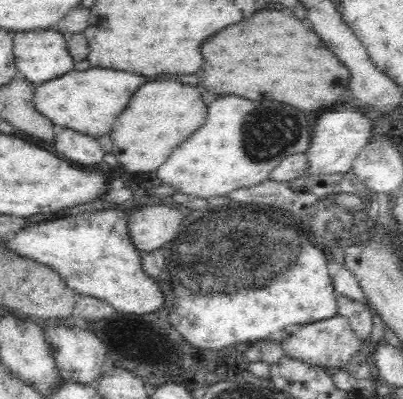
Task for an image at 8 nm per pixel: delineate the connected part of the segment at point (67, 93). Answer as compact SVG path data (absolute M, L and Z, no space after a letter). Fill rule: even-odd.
M114 69L72 70L56 79L34 84L34 107L58 129L68 128L96 138L96 135L106 135L112 129L114 119L124 111L132 93L146 81L150 79Z

